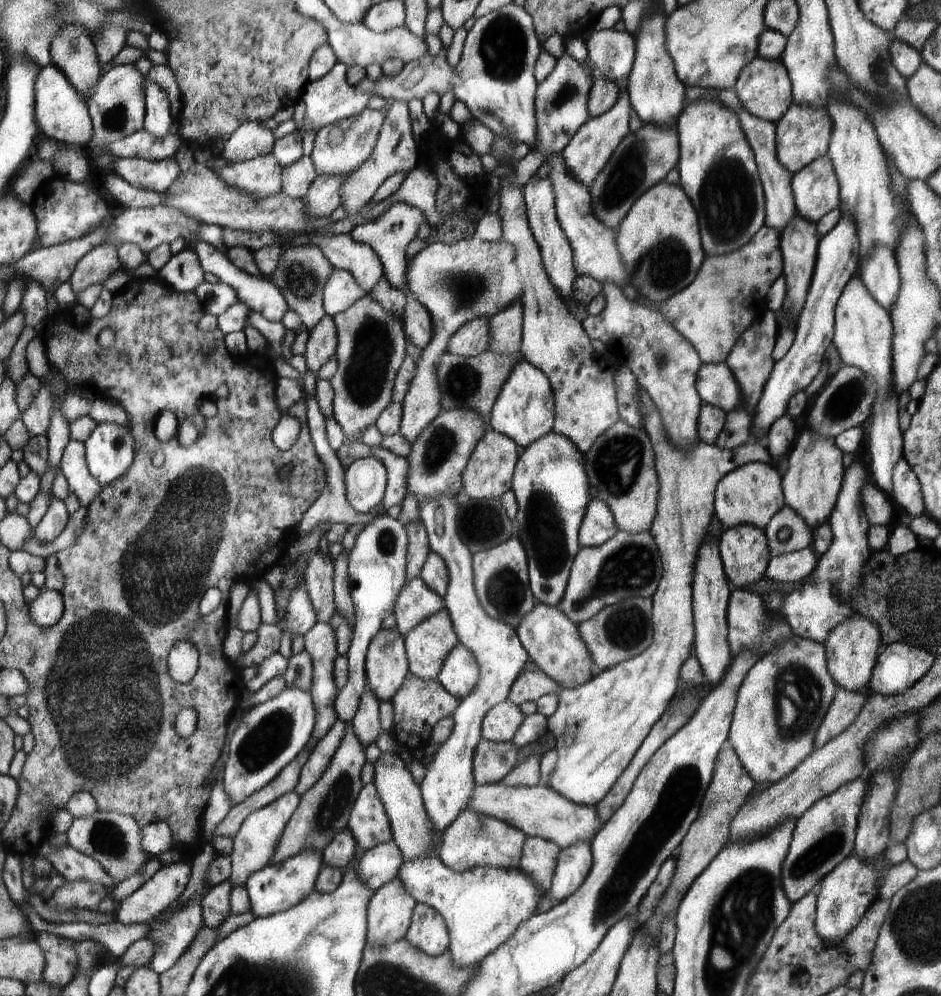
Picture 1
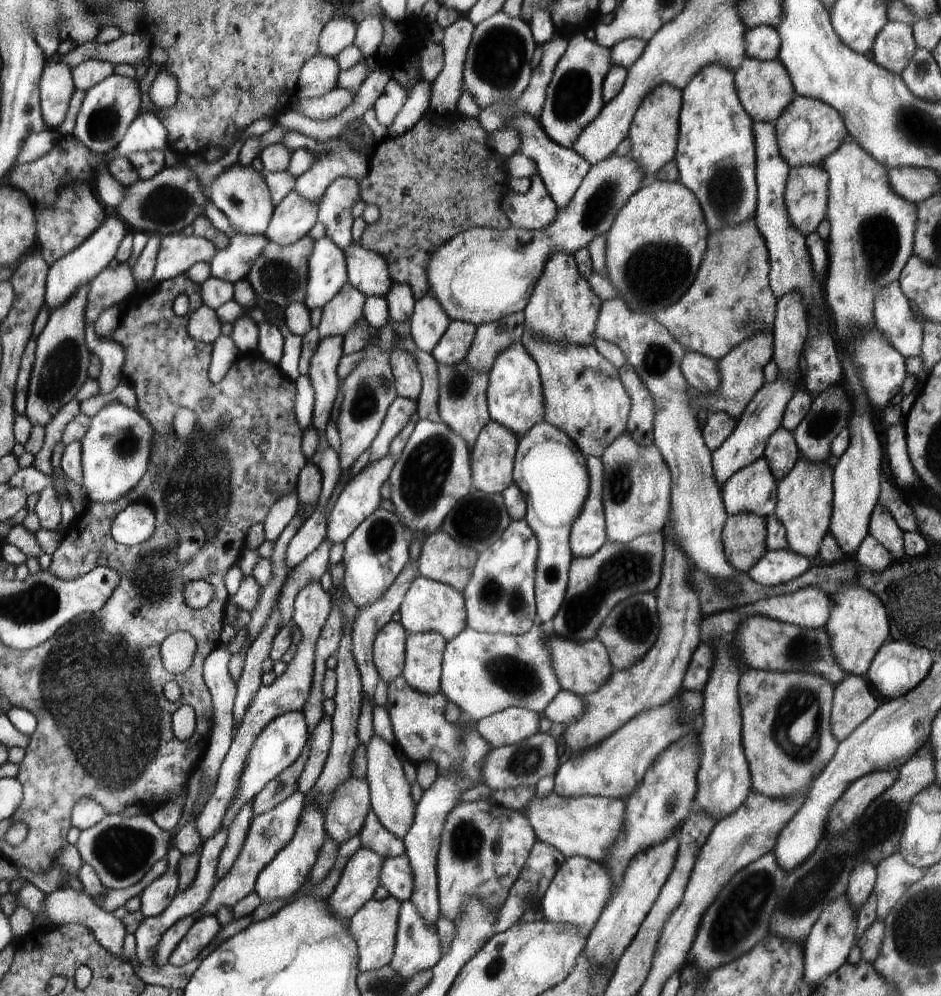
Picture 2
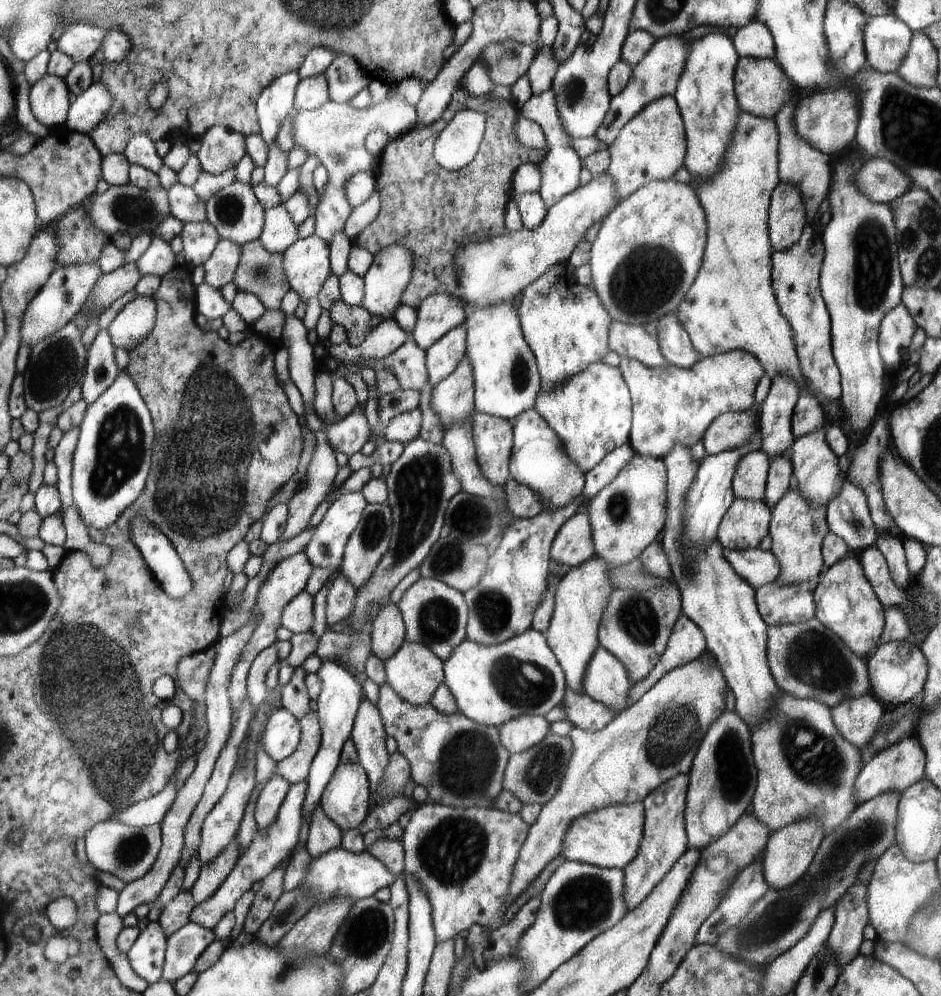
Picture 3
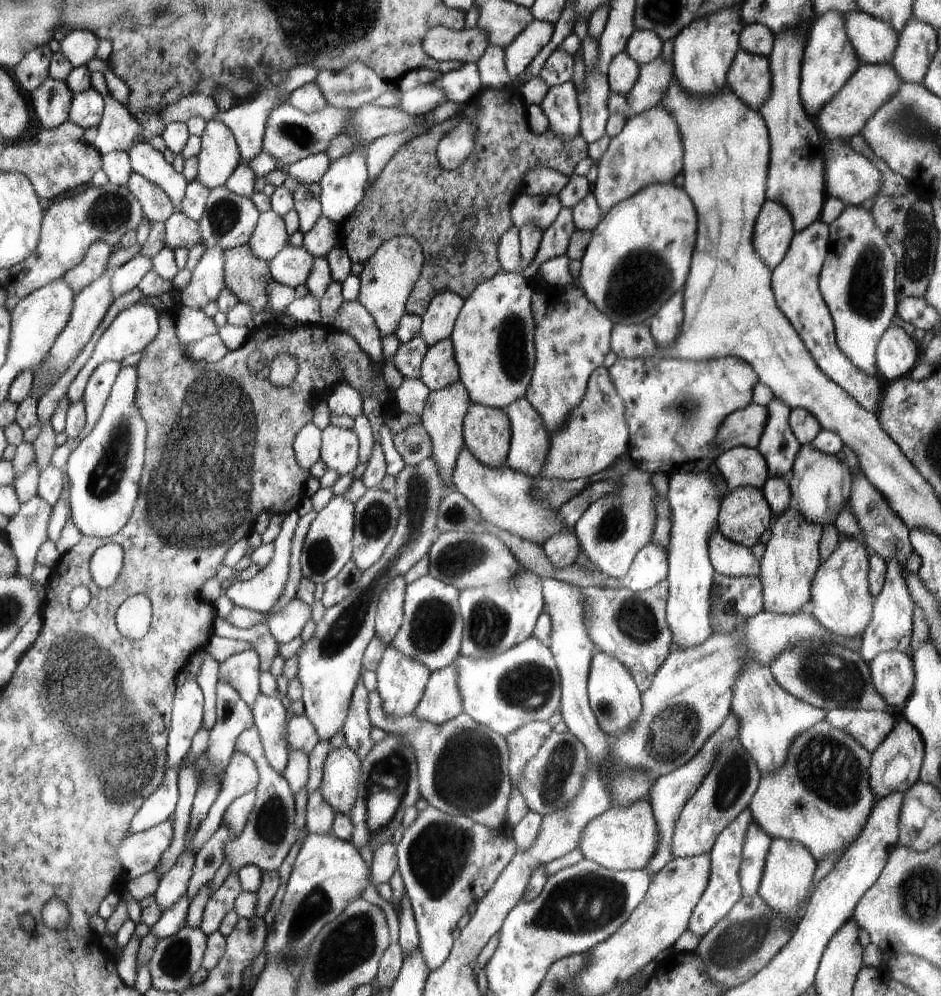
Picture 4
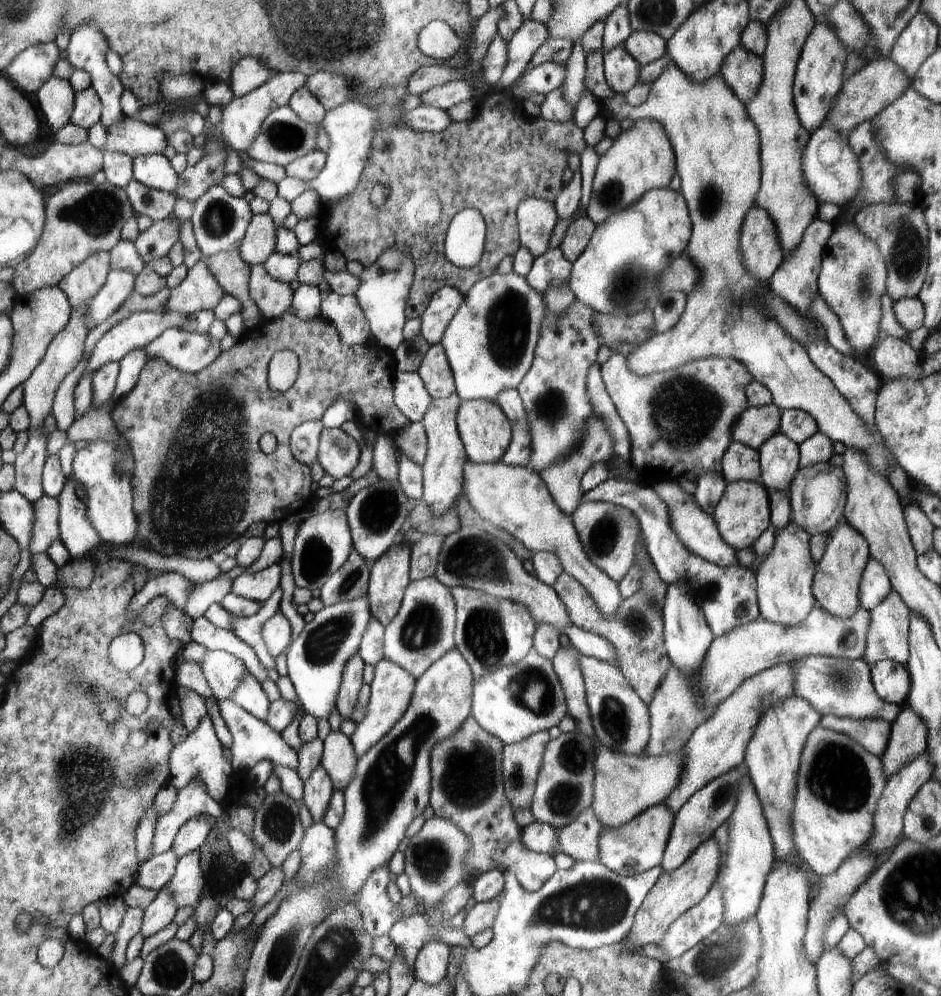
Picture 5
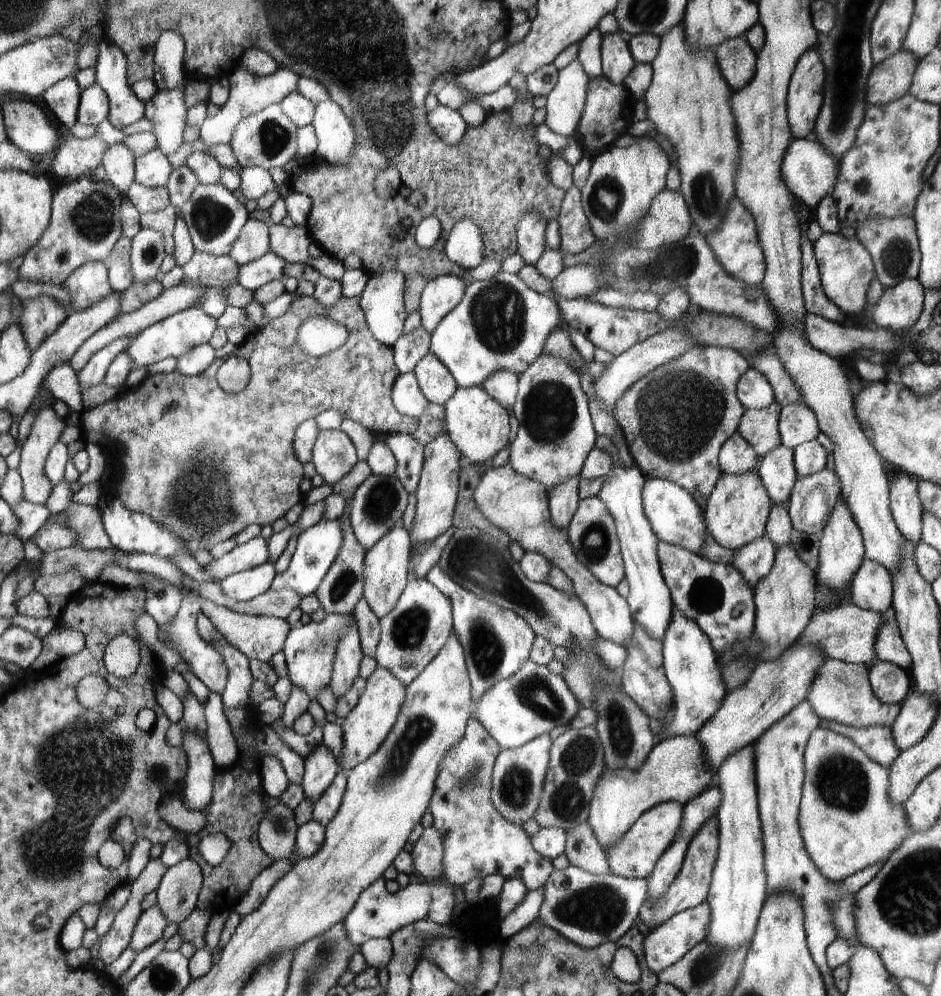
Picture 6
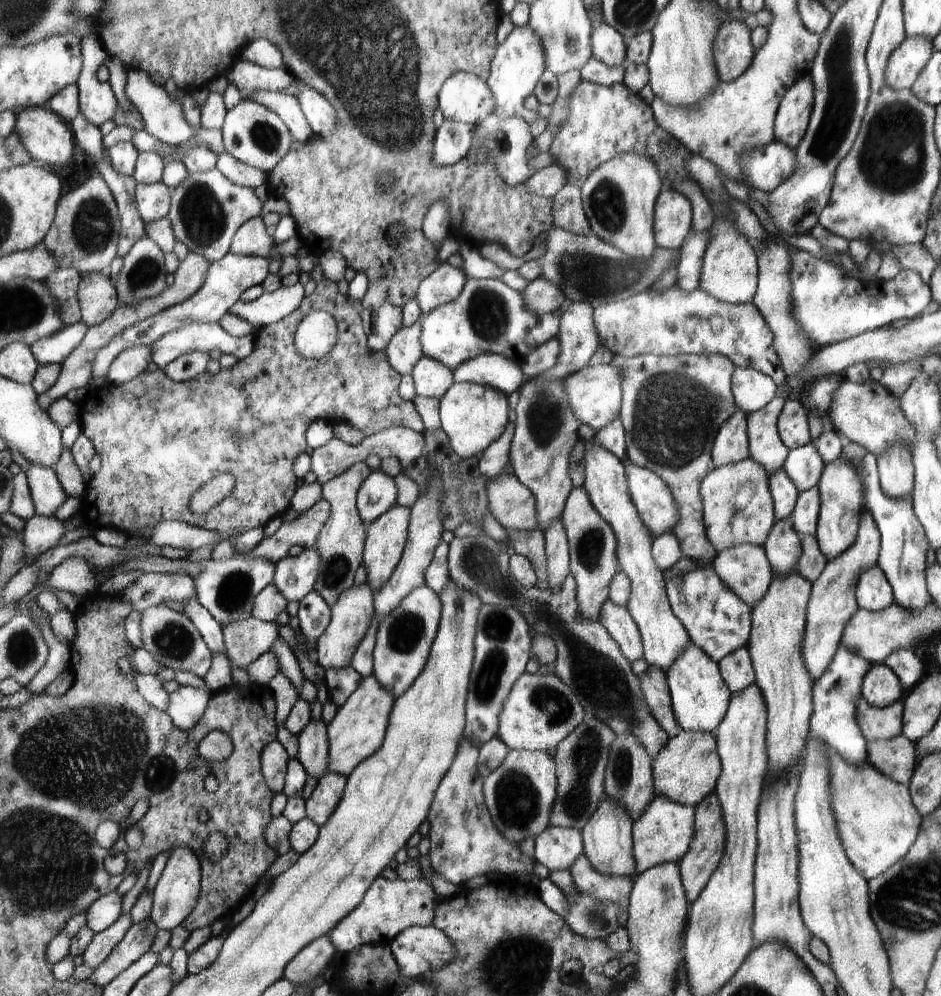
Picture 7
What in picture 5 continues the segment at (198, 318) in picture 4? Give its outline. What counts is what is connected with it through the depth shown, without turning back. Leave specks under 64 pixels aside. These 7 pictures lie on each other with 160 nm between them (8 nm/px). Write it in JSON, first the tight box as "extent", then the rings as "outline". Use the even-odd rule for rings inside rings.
{"extent":[88,311,188,374],"outline":[[[144,311],[134,314],[132,318],[128,318],[128,320],[112,328],[112,330],[100,340],[100,343],[92,352],[88,373],[96,374],[104,368],[104,366],[112,362],[121,362],[130,352],[138,350],[138,348],[148,348],[152,342],[161,338],[169,329],[184,329],[186,318],[188,318],[188,316],[178,314],[178,312],[156,313],[153,311]]]}

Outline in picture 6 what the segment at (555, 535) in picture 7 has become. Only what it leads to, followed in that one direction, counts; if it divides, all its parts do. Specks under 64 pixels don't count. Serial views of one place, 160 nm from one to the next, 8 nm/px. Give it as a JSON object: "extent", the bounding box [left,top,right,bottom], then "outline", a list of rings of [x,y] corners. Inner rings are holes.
{"extent":[550,476,581,532],"outline":[[[579,476],[564,480],[550,492],[551,522],[558,530],[566,532],[578,510],[581,500],[578,495],[578,480]]]}

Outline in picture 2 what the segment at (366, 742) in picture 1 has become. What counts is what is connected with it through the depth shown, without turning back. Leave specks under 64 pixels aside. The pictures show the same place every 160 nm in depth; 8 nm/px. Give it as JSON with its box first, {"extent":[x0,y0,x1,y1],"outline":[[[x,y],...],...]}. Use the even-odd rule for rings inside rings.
{"extent":[352,562,419,706],"outline":[[[409,562],[407,566],[396,576],[394,584],[391,589],[384,594],[383,598],[378,598],[374,604],[368,604],[368,606],[358,607],[358,614],[356,614],[356,620],[354,620],[354,626],[352,626],[352,650],[354,654],[354,659],[357,663],[357,668],[360,681],[362,684],[363,696],[366,696],[366,700],[370,702],[373,706],[375,705],[374,700],[372,700],[372,694],[374,694],[374,688],[378,684],[378,672],[373,664],[373,643],[378,635],[378,632],[384,628],[388,622],[392,619],[392,616],[399,611],[402,600],[412,584],[412,580],[419,576],[418,564],[417,562]]]}

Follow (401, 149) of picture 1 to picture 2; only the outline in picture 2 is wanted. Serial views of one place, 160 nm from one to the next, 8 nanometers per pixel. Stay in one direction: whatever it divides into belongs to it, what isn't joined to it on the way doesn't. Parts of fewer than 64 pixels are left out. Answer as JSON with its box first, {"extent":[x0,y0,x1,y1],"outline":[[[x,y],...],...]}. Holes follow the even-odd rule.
{"extent":[318,81,430,250],"outline":[[[426,81],[419,82],[406,102],[398,111],[393,123],[388,127],[389,136],[402,136],[407,130],[414,128],[424,112],[429,111],[430,85]],[[340,177],[334,180],[318,202],[318,222],[324,224],[326,237],[330,238],[340,250],[353,244],[352,208],[360,199],[359,180],[352,177]]]}

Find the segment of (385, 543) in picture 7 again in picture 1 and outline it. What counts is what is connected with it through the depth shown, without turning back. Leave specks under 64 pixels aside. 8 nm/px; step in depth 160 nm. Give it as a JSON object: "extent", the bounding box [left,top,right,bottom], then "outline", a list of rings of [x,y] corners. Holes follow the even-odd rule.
{"extent":[365,629,409,702],"outline":[[[380,629],[365,661],[365,677],[372,692],[379,702],[392,702],[409,675],[406,639],[396,629]]]}

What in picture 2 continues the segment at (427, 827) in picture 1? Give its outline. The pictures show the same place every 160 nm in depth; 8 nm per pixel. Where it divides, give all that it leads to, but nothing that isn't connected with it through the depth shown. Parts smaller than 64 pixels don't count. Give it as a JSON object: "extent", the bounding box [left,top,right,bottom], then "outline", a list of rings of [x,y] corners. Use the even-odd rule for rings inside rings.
{"extent":[365,734,415,841],"outline":[[[374,734],[372,740],[365,745],[366,747],[366,764],[367,764],[367,782],[370,790],[371,810],[379,818],[382,826],[396,838],[404,841],[408,835],[408,830],[415,823],[414,819],[414,800],[410,796],[410,784],[402,776],[402,764],[396,758],[394,750],[386,740]]]}

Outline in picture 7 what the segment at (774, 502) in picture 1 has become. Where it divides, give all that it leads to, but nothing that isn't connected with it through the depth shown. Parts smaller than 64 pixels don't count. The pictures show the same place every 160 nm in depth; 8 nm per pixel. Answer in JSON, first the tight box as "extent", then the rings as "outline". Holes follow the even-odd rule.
{"extent":[712,406,750,467],"outline":[[[738,406],[715,438],[712,458],[716,467],[730,465],[750,457],[750,436],[747,434],[747,414]]]}

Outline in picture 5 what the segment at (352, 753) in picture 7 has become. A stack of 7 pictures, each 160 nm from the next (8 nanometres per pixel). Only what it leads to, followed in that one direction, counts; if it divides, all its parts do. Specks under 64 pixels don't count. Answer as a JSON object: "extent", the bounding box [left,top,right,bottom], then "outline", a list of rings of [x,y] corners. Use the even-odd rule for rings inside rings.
{"extent":[349,658,416,757],"outline":[[[382,658],[374,666],[374,675],[370,686],[368,712],[364,720],[356,726],[356,732],[349,737],[353,750],[357,757],[367,753],[372,746],[376,745],[380,738],[386,736],[403,719],[404,714],[411,707],[412,694],[415,694],[416,676],[410,674],[404,667],[391,659]]]}

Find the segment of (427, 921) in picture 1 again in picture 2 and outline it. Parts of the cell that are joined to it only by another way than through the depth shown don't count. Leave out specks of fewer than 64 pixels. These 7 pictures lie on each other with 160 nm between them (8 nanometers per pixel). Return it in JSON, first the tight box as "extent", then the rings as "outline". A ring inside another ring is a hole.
{"extent":[390,900,443,980],"outline":[[[408,900],[400,901],[399,925],[396,934],[395,955],[390,963],[390,968],[396,970],[404,980],[412,980],[422,970],[434,968],[443,957],[443,950],[440,948],[438,938],[438,927],[428,926],[416,906]]]}

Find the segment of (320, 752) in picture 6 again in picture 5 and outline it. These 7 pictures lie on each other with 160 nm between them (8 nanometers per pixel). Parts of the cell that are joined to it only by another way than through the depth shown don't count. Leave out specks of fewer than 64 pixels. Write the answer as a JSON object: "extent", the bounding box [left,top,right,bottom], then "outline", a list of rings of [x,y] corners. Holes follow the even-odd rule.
{"extent":[303,766,334,823],"outline":[[[322,766],[303,784],[303,802],[314,823],[323,823],[332,799],[334,786]]]}

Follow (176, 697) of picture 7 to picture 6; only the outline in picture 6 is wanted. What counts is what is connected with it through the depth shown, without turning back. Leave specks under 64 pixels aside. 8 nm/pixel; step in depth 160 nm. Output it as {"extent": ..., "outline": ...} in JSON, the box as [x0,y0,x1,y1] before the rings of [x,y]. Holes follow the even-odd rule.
{"extent":[183,730,217,812],"outline":[[[184,730],[184,751],[187,752],[188,776],[183,802],[186,808],[200,812],[212,800],[212,784],[217,772],[205,736]]]}

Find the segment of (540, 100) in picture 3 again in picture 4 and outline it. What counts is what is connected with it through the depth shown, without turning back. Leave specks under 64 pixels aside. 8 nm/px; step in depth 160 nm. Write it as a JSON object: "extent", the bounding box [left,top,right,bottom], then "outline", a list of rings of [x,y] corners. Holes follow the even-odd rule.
{"extent":[511,80,581,232],"outline":[[[570,80],[558,86],[551,86],[539,104],[549,129],[564,143],[568,144],[579,134],[581,121],[578,96]],[[546,194],[546,196],[524,195],[516,198],[512,206],[511,216],[516,228],[520,229],[524,224],[538,224],[542,232],[546,231],[556,220],[556,216],[562,210],[559,194]]]}

